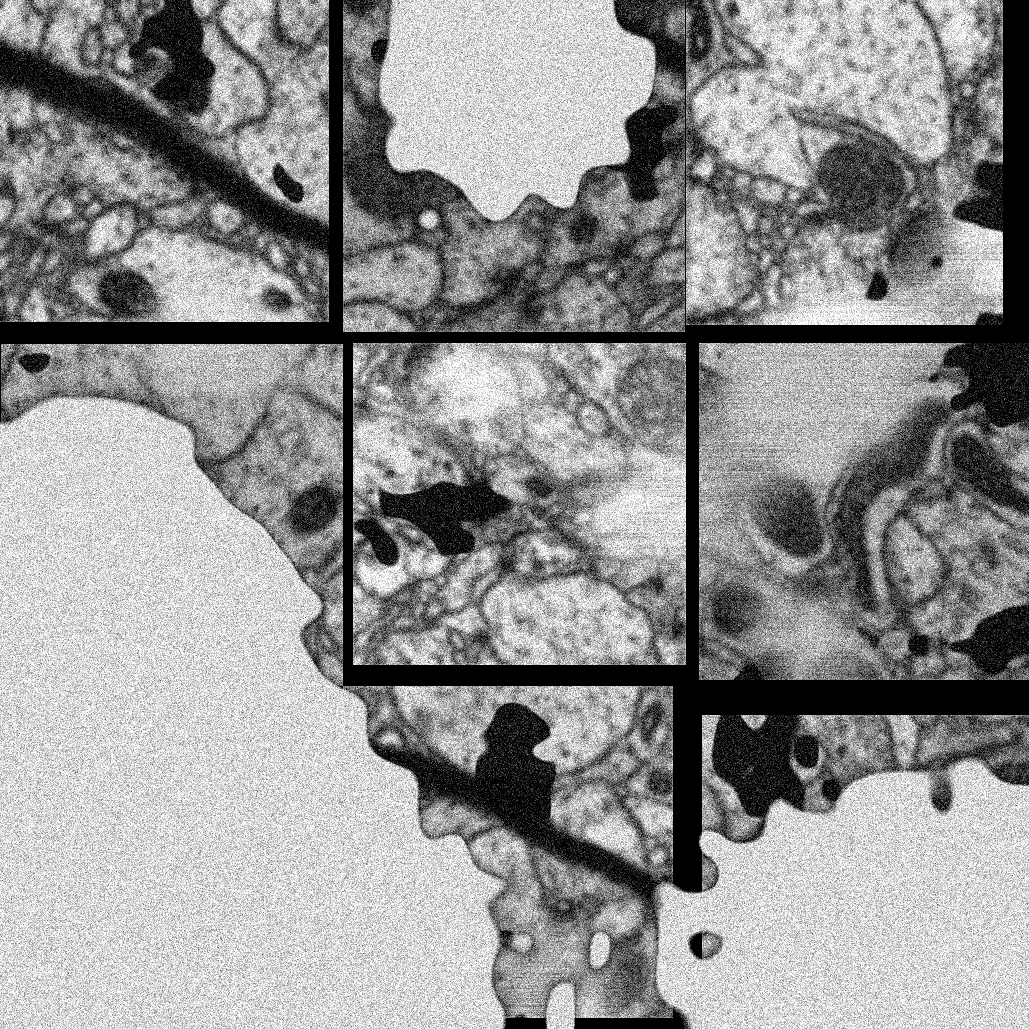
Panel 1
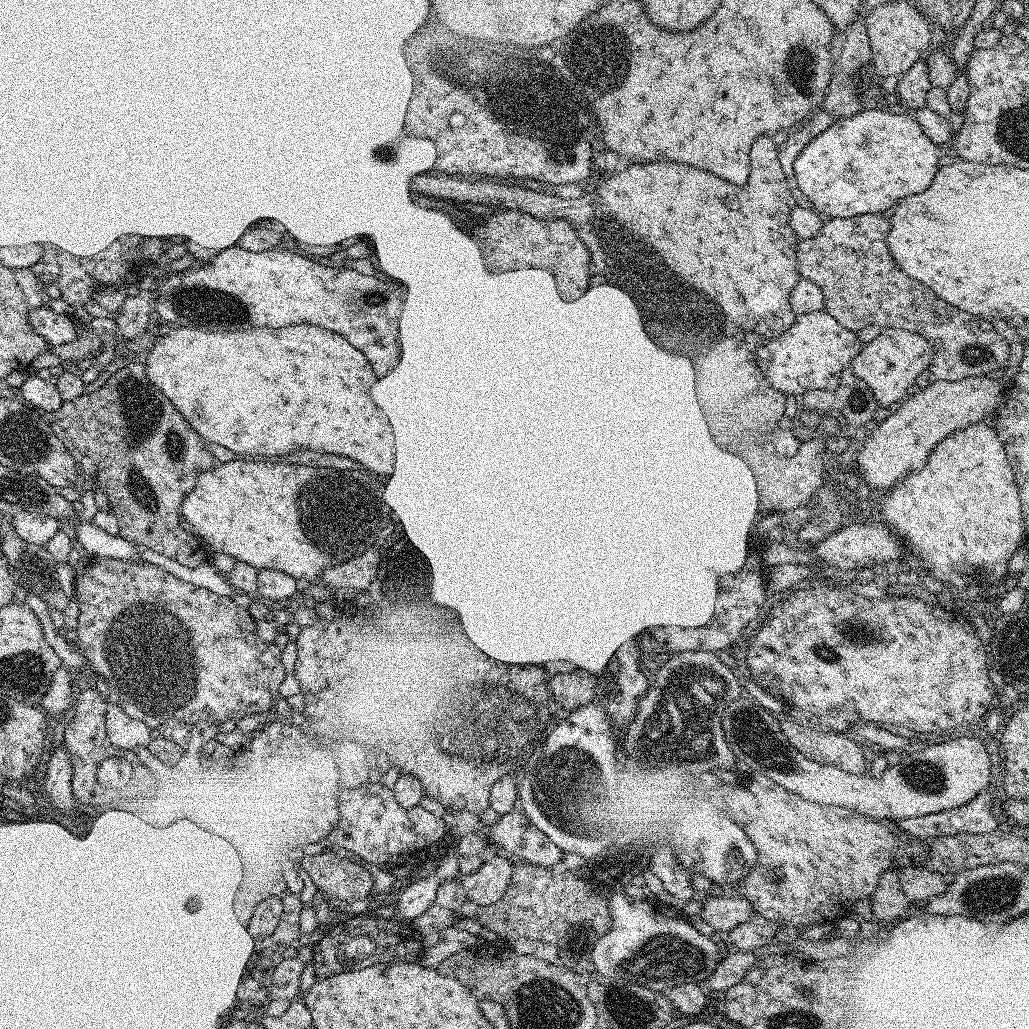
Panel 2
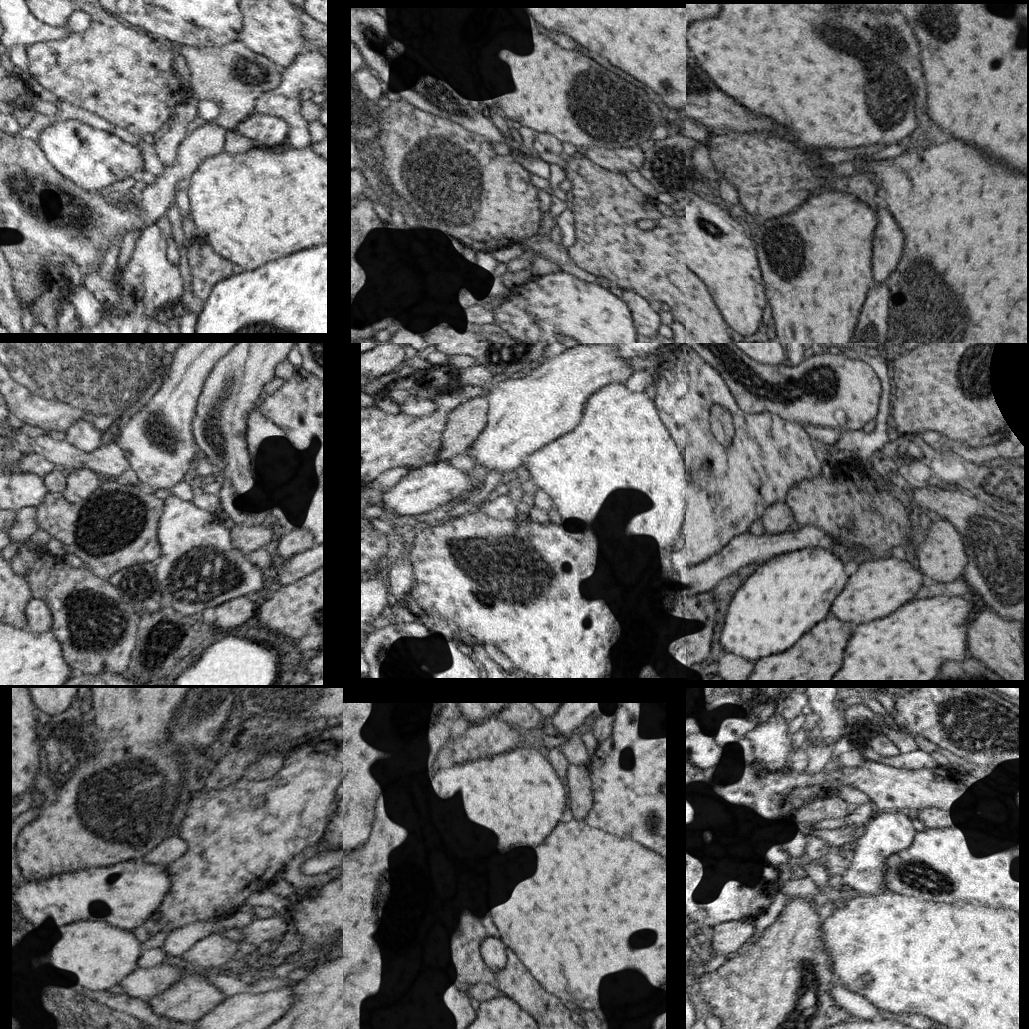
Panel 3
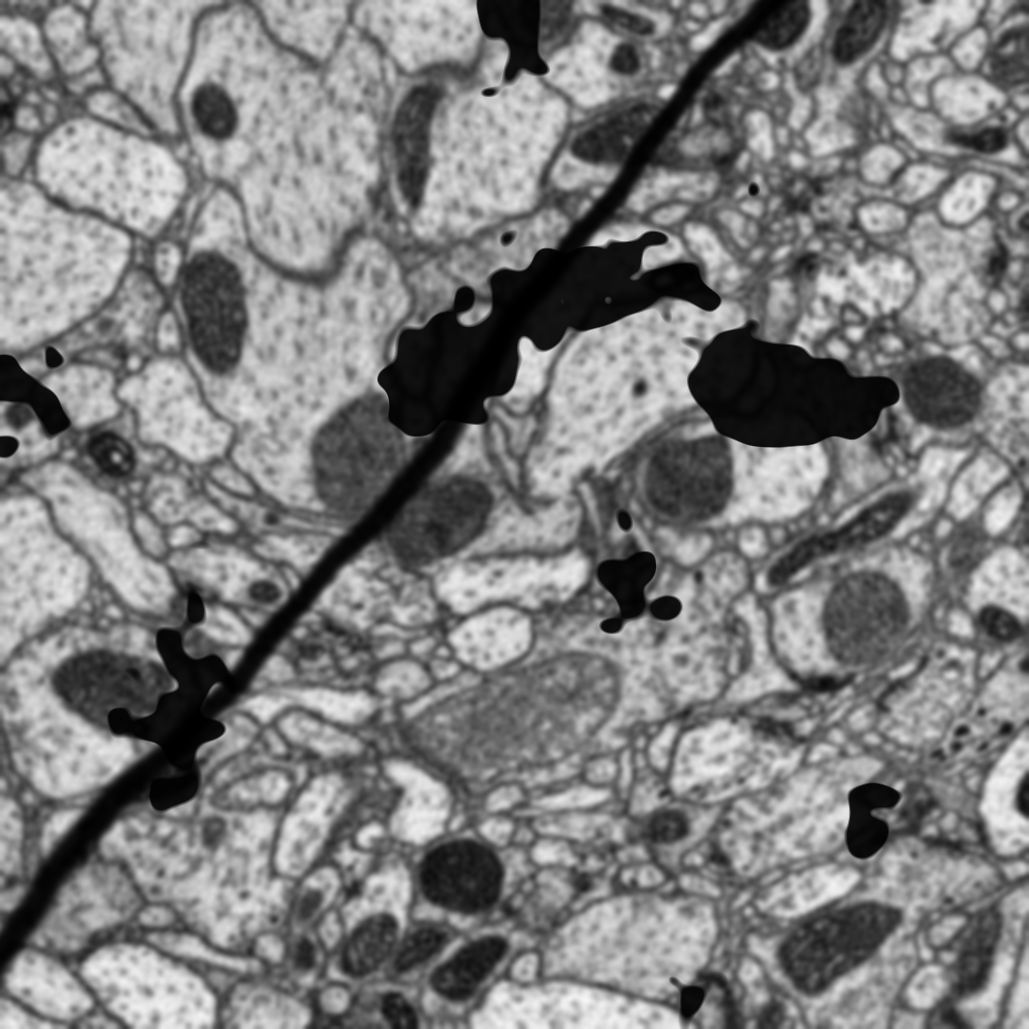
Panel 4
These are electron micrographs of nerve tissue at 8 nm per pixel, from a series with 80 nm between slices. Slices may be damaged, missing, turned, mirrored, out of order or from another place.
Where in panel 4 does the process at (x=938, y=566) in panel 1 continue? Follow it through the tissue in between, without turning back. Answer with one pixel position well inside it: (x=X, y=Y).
(x=318, y=829)

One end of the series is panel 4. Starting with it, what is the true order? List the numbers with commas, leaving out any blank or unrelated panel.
4, 3, 1, 2

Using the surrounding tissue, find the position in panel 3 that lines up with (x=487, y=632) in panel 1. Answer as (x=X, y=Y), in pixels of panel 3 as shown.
(x=202, y=228)

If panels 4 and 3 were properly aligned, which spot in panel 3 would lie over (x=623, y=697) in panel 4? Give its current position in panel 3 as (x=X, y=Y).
(x=677, y=280)

